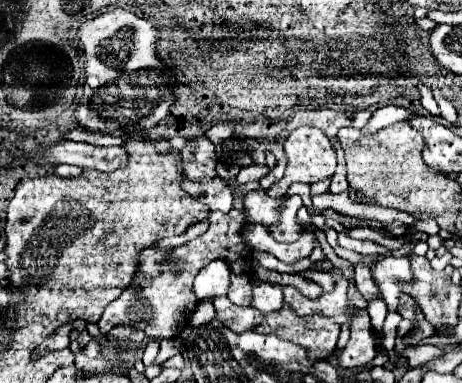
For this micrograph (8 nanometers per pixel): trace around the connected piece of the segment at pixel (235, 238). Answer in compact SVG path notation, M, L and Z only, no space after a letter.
M235 194L233 208L227 214L223 214L223 212L211 212L211 216L209 216L209 228L207 228L207 232L203 236L199 236L195 240L189 240L187 244L177 246L173 250L157 250L155 244L151 248L143 248L143 252L137 256L139 258L139 262L137 262L139 282L131 282L131 286L121 294L119 306L117 306L117 300L113 300L105 308L105 312L101 316L101 324L99 324L101 334L109 334L109 330L115 328L115 326L133 326L137 330L143 330L149 340L177 338L179 336L177 330L181 330L181 328L187 326L193 310L197 308L197 298L193 294L193 280L195 280L195 276L199 274L201 268L205 268L211 260L217 260L217 258L225 260L227 266L229 266L229 270L231 270L231 290L229 290L231 302L237 304L237 306L249 306L251 298L253 298L253 294L251 294L251 290L253 290L253 282L251 282L251 278L253 278L253 266L251 266L251 262L253 262L253 250L243 240L243 230L245 230L247 224L249 222L247 222L247 218L243 214L243 198L239 198Z

